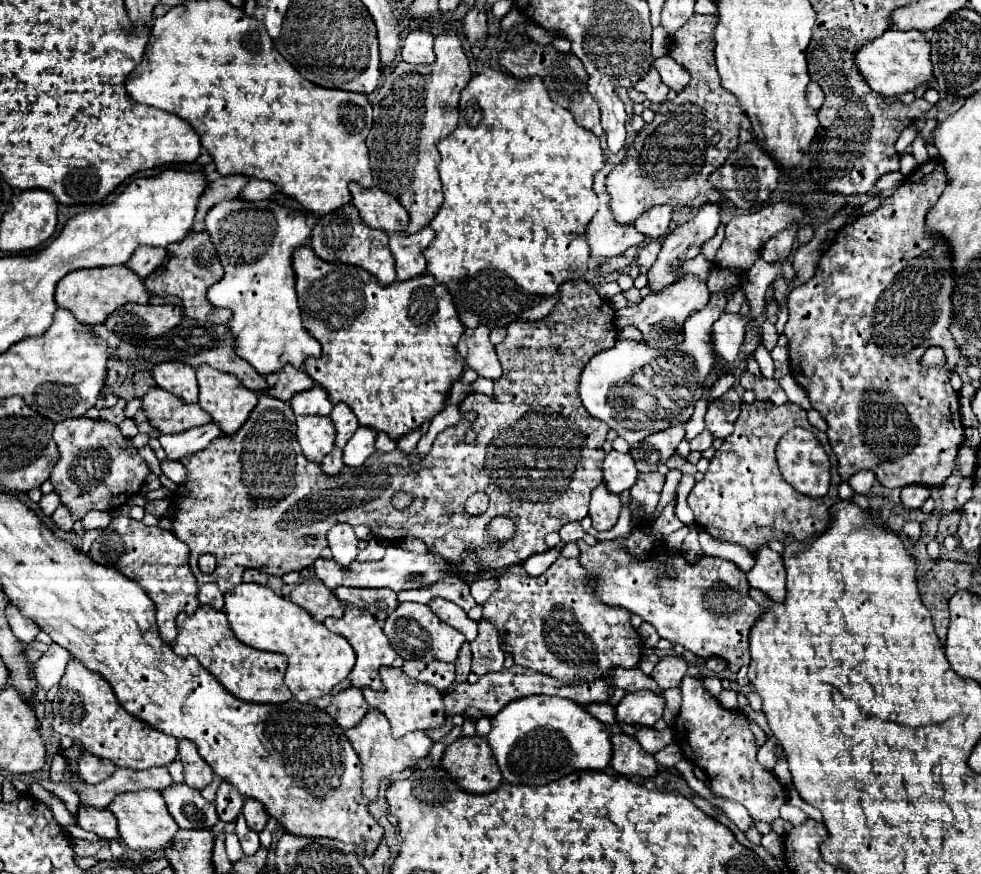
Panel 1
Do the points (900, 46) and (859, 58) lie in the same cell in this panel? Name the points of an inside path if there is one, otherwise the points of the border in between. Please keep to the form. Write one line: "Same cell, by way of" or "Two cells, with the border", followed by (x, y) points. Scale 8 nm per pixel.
Same cell, by way of (875, 58)

